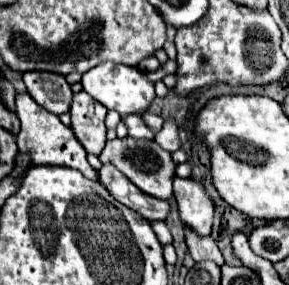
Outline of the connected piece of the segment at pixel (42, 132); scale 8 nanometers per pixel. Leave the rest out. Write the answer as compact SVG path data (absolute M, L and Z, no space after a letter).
M28 94L16 96L16 114L22 122L22 128L18 134L20 154L30 158L30 166L68 166L68 168L80 170L90 180L98 180L98 172L86 160L86 150L80 146L74 132L68 126L64 126L56 114L36 104Z

